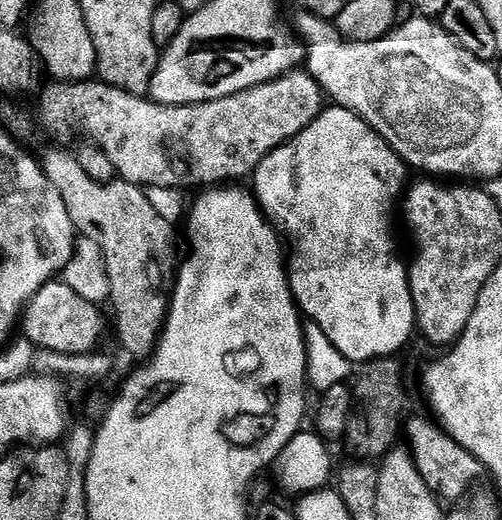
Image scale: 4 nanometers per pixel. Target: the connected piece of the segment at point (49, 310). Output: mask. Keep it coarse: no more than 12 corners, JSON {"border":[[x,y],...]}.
{"border":[[62,279],[27,304],[21,336],[45,352],[96,351],[109,324]]}

